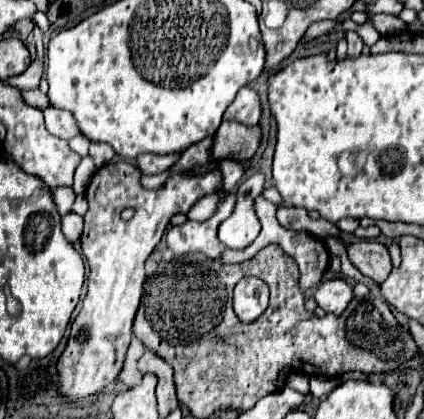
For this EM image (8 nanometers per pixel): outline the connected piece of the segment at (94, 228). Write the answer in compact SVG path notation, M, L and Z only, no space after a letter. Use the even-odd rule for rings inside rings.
M206 137L202 139L198 145L192 145L190 149L180 153L180 159L168 169L170 177L168 181L156 189L144 189L140 183L140 169L136 165L132 165L130 161L118 159L112 161L108 165L104 165L102 169L96 171L96 175L92 177L88 189L86 189L86 199L88 199L88 211L84 215L84 233L80 237L82 243L82 255L88 261L88 287L86 287L86 297L82 299L82 307L80 313L76 315L76 319L72 321L70 327L70 337L66 343L64 353L58 359L58 391L62 395L66 395L70 401L78 401L78 403L86 403L86 399L94 397L96 393L104 391L104 387L114 381L122 369L124 363L124 355L126 349L130 345L132 339L132 321L134 315L138 311L140 305L140 297L144 293L144 281L146 281L146 271L144 271L144 263L150 257L150 253L156 249L156 245L162 239L162 233L166 229L166 225L170 223L170 219L176 213L186 213L194 207L194 203L198 199L202 199L204 195L214 193L220 185L222 185L222 171L220 171L220 161L222 159L214 159L212 157L212 147L214 147L214 137ZM212 165L210 171L206 171L204 175L190 175L192 169L196 167L208 167ZM124 209L134 209L134 217L130 221L122 221L120 213Z

